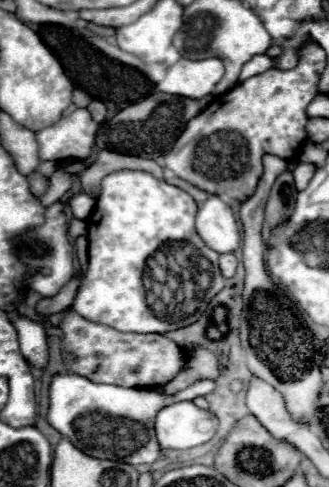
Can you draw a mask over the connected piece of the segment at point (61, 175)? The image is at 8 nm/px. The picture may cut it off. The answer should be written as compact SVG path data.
M56 169L54 175L50 177L50 187L48 191L40 197L42 205L50 205L58 199L62 199L62 195L72 187L72 177L64 171L64 169Z

